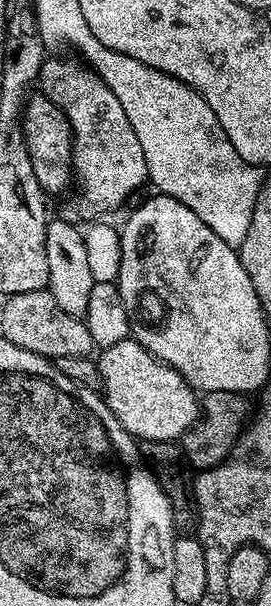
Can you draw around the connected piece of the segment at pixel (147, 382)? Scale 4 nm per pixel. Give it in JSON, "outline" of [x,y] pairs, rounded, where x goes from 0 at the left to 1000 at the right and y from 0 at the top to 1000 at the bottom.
{"outline":[[[491,556],[373,578],[358,606],[395,673],[472,716],[520,729],[635,729],[697,711],[734,688],[734,650],[646,607],[594,597]]]}

